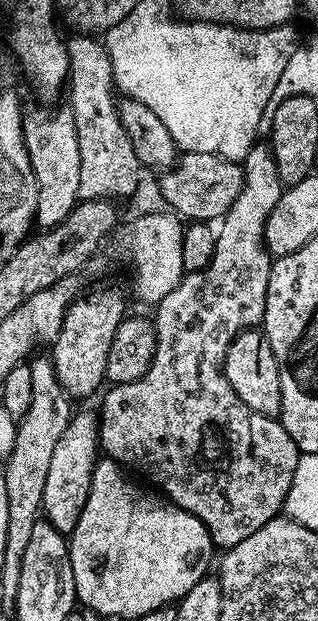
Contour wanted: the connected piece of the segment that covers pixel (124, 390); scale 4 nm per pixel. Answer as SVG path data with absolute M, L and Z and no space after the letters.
M265 144L265 146L260 145L253 145L252 151L242 160L244 167L242 192L238 192L238 200L234 200L234 204L226 211L219 223L216 230L216 247L210 264L201 270L185 273L184 277L180 279L178 288L174 288L174 292L170 292L170 296L166 296L162 301L155 303L156 351L150 368L138 380L113 385L111 387L112 391L105 396L104 403L101 404L100 410L98 409L100 420L99 449L112 461L119 462L121 466L129 471L137 470L142 477L149 478L156 486L161 486L165 490L163 493L166 495L167 501L173 502L176 506L180 506L194 516L198 516L198 520L202 520L202 524L206 524L206 528L212 537L213 547L216 548L227 548L234 544L242 544L242 540L246 540L246 536L258 532L258 528L262 528L262 524L266 524L271 518L277 517L281 513L301 455L299 448L294 444L294 440L290 440L284 425L275 417L259 414L251 410L246 404L242 404L242 400L236 395L234 388L230 388L230 380L226 380L224 375L224 357L228 351L228 345L244 330L259 327L264 321L266 288L268 287L268 277L273 264L273 259L268 253L268 247L264 245L264 229L270 212L274 212L278 200L284 195L286 189L285 183L280 180L280 169L276 167L276 155L273 147L268 144Z

